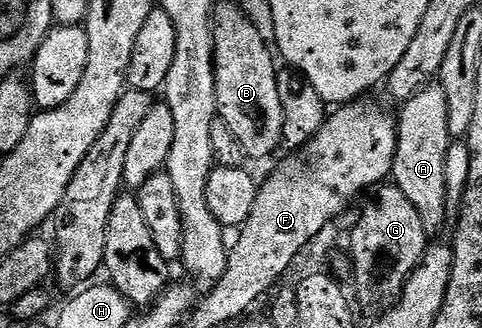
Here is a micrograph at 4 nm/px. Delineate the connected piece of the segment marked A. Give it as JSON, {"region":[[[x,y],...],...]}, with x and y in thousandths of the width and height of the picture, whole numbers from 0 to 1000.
{"region":[[[884,259],[838,305],[840,326],[822,354],[824,463],[813,555],[851,604],[869,646],[882,701],[905,710],[936,652],[927,588],[927,466],[936,415],[927,393],[927,284],[913,259]]]}

